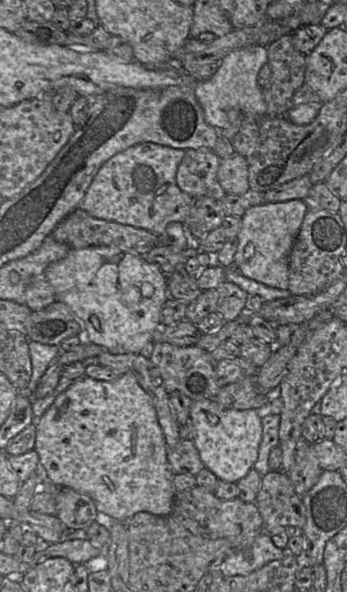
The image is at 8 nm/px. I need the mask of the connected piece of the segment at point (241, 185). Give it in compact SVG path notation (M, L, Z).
M234 153L231 157L221 160L217 179L226 194L241 195L250 189L248 173L246 158Z

